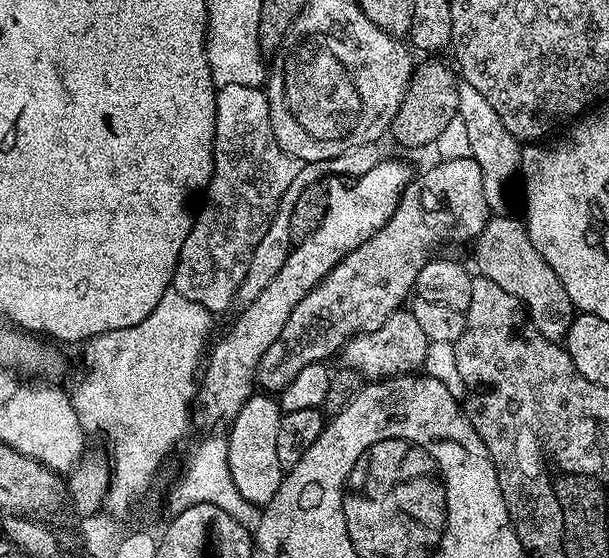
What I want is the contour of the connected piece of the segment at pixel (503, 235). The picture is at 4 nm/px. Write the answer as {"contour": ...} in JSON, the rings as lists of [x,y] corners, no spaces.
{"contour":[[[493,215],[488,225],[475,238],[474,246],[475,271],[494,282],[494,286],[506,290],[506,294],[514,294],[514,298],[518,298],[523,304],[529,320],[538,330],[538,334],[542,334],[542,338],[563,341],[574,319],[572,299],[570,294],[566,294],[554,270],[550,270],[544,255],[534,246],[534,242],[530,242],[530,234],[523,219]]]}

